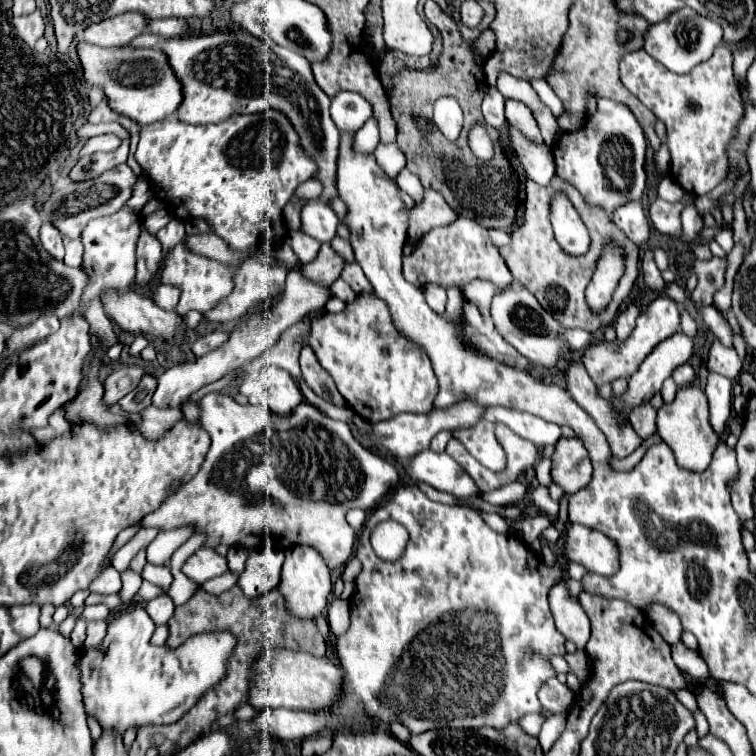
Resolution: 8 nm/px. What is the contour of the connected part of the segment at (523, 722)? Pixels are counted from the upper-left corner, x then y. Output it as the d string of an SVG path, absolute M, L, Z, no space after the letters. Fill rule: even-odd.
M542 713L527 714L520 720L520 726L522 726L524 732L530 732L530 734L538 736L540 726L542 726L542 722L544 722L545 719L546 717Z

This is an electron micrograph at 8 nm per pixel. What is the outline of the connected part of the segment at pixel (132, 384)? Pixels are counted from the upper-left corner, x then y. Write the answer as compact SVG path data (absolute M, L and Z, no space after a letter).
M138 364L114 370L104 382L104 404L106 406L118 404L126 396L126 392L132 392L138 386L142 376L144 376L144 368Z

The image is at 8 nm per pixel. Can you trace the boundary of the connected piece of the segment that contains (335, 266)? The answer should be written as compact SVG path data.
M326 242L318 252L318 260L314 260L314 264L306 264L306 278L318 280L322 284L332 284L336 278L340 278L344 266L346 260L334 252L330 242Z

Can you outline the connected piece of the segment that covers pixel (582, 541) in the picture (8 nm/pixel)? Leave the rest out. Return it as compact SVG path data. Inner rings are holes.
M568 524L566 554L572 562L586 566L600 576L614 576L620 566L620 552L614 540L580 524Z

